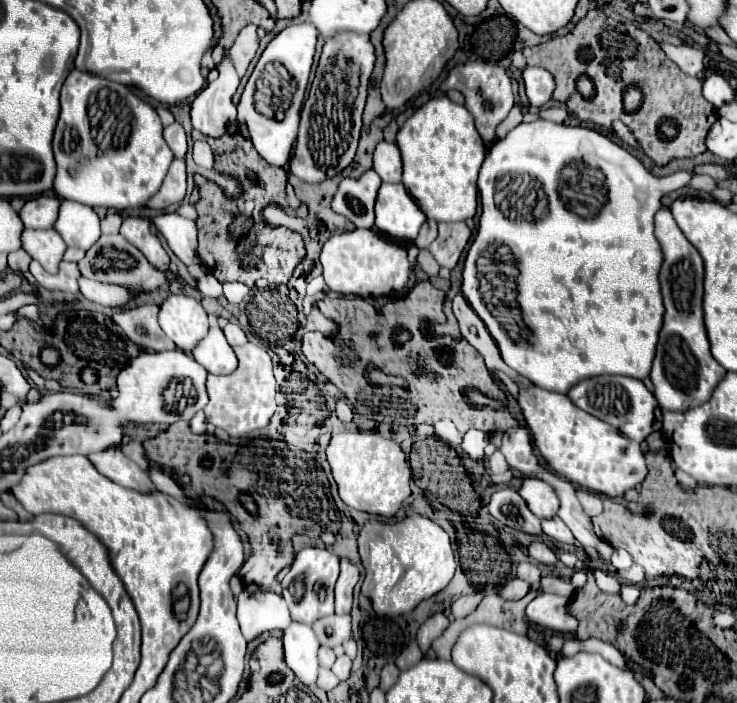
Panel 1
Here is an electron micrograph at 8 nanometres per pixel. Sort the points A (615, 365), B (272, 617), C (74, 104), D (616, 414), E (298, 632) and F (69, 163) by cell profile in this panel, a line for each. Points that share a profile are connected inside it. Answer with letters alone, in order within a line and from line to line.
A
B
C F
D
E

